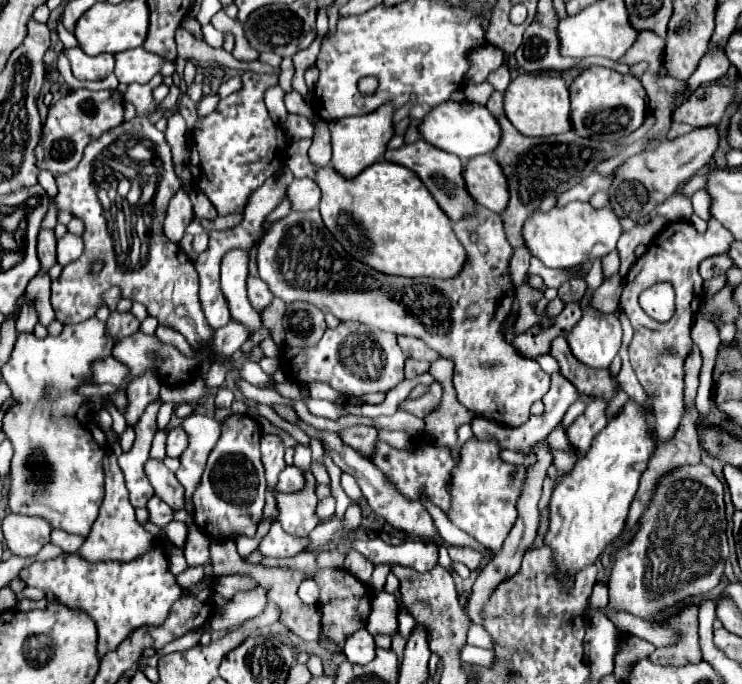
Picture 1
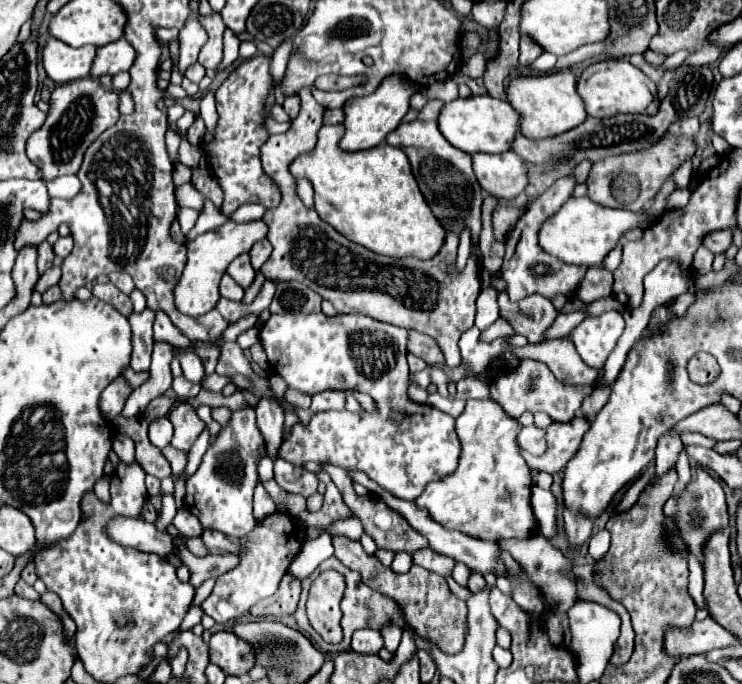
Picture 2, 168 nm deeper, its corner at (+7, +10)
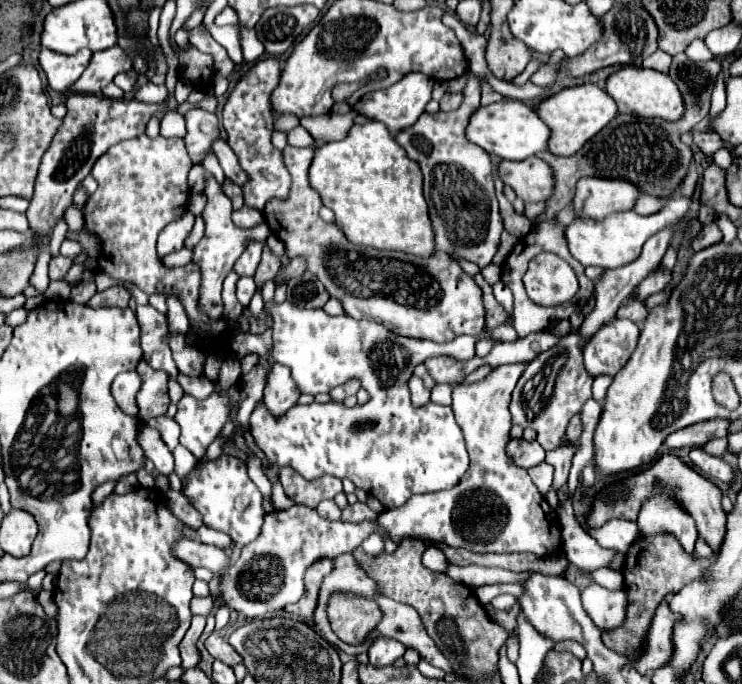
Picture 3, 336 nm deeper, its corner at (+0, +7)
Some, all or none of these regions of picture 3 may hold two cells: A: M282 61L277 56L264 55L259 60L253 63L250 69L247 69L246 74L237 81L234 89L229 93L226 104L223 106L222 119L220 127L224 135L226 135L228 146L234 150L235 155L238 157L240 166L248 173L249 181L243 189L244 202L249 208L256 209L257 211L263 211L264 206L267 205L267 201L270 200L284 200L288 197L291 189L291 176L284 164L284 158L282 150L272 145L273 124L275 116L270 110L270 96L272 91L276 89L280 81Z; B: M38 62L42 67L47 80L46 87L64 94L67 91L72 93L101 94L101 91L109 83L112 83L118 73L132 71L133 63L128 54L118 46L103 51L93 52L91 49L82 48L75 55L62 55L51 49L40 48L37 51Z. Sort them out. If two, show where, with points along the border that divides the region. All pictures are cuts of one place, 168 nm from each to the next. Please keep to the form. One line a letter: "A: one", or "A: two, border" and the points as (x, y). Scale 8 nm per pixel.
A: one
B: two, border (93, 52), (84, 70), (68, 87), (69, 90)

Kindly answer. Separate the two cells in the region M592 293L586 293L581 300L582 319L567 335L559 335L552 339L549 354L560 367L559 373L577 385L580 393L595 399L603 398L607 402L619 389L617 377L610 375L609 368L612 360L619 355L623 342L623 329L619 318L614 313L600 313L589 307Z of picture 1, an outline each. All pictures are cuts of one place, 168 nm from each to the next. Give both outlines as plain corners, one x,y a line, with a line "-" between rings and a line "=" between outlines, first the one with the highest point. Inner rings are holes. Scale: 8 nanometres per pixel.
586,293
581,300
582,319
567,334
567,341
572,355
580,360
585,366
592,369
608,369
612,360
619,355
619,350
623,342
623,329
619,318
614,313
600,313
593,311
589,307
592,293
=
559,335
552,339
549,354
560,367
559,373
577,385
580,393
595,399
603,398
607,402
619,389
617,377
610,375
607,369
592,369
582,364
572,355
567,335

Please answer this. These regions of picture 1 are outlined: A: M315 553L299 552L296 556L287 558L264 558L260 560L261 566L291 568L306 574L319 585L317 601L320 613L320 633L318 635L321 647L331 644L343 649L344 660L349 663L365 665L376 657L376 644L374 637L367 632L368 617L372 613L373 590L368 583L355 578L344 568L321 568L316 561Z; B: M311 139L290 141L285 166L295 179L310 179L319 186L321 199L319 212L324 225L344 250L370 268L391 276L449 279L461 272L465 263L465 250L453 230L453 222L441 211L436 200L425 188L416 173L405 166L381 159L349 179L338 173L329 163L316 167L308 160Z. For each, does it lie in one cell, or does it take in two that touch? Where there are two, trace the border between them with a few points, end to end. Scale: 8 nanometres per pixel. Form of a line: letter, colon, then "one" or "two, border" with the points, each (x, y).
A: two, border (366, 629), (360, 628), (355, 631), (345, 641), (343, 649)
B: one

